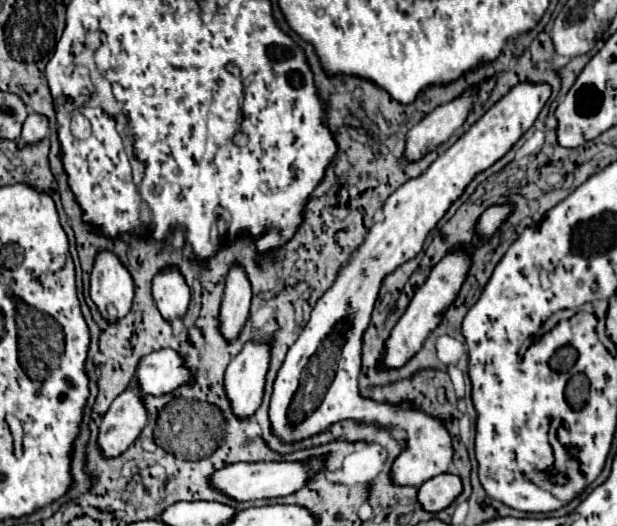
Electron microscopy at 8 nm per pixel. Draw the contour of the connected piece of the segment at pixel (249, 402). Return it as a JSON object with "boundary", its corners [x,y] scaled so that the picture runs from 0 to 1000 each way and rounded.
{"boundary":[[[400,648],[365,705],[365,743],[384,793],[404,793],[426,762],[439,656]]]}

